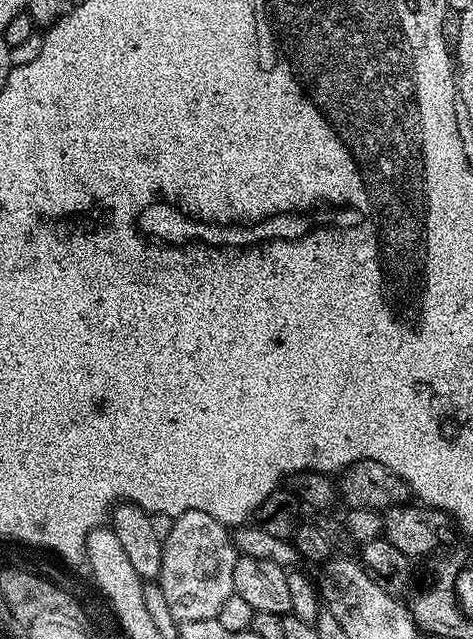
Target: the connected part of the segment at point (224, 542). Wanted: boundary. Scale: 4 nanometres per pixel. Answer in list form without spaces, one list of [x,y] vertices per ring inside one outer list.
[[[186,512],[174,517],[173,524],[179,528],[187,528],[187,532],[166,533],[163,545],[163,575],[161,583],[163,593],[169,602],[169,610],[173,618],[180,622],[216,619],[230,596],[235,595],[233,586],[233,566],[237,559],[237,549],[228,525],[204,512]]]

